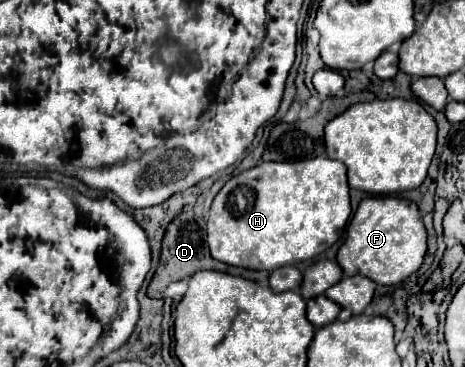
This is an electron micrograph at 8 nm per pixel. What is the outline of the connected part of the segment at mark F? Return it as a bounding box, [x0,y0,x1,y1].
[337,196,427,286]

